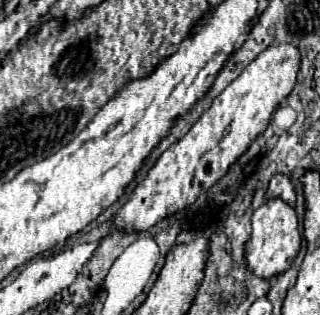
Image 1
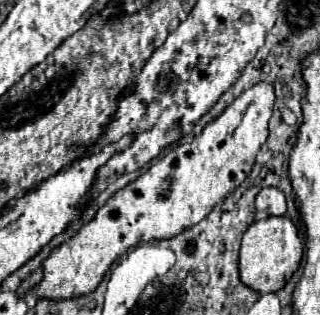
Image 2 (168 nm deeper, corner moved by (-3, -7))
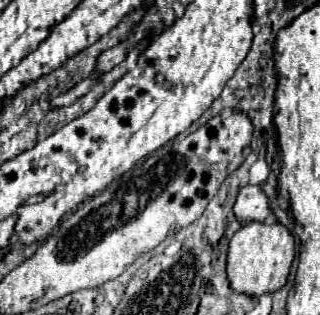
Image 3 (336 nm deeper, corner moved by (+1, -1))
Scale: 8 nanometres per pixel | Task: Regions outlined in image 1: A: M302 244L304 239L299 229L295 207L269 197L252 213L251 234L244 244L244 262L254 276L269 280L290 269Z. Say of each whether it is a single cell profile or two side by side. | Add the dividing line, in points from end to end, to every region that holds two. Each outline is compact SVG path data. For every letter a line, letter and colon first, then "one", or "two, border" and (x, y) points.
A: one

